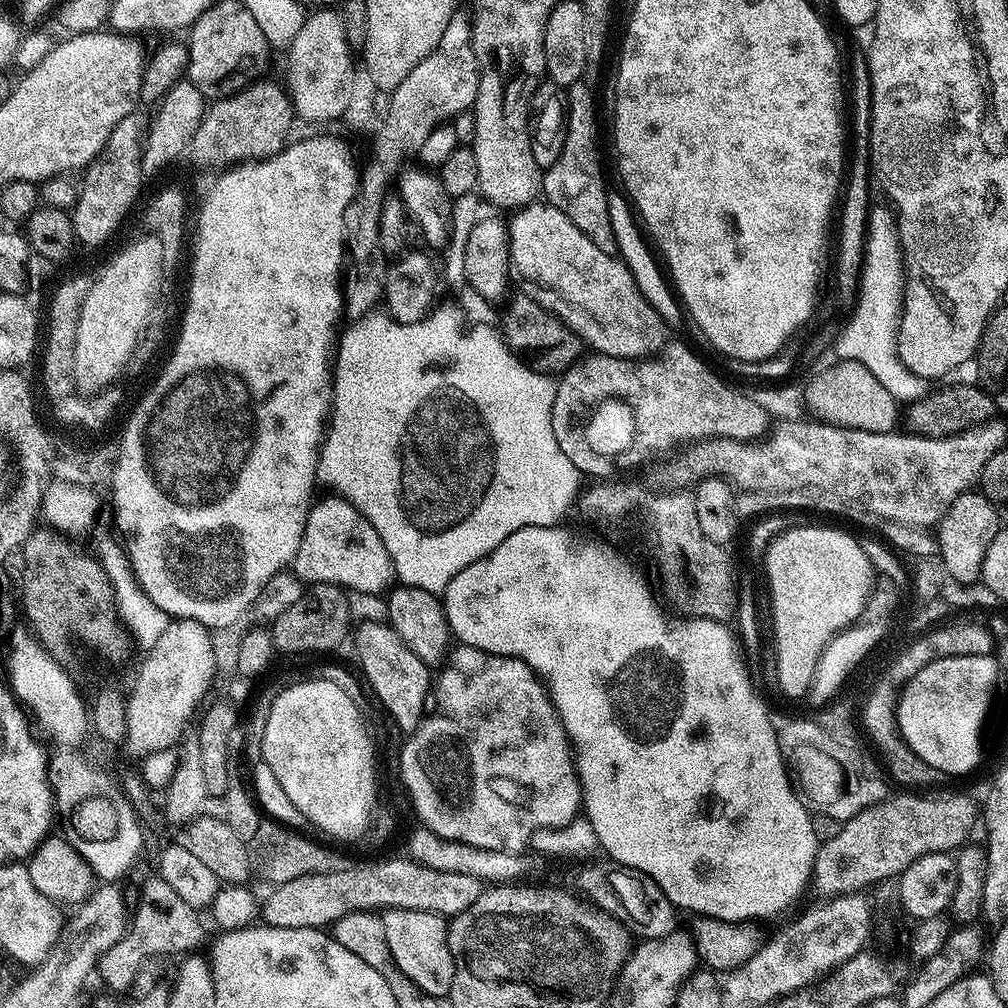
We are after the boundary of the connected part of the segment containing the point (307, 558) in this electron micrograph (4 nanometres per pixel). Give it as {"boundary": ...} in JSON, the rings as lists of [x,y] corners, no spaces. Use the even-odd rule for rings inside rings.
{"boundary":[[[328,494],[325,500],[317,499],[309,507],[306,526],[302,530],[302,542],[298,542],[298,550],[294,554],[290,565],[290,572],[297,579],[303,581],[305,585],[313,584],[338,584],[348,586],[348,583],[355,578],[356,560],[368,560],[368,592],[372,596],[387,593],[389,589],[397,583],[394,562],[382,546],[382,538],[378,538],[378,530],[365,522],[364,515],[349,501],[344,500],[335,494]],[[320,524],[332,524],[329,528],[324,528],[320,532]]]}

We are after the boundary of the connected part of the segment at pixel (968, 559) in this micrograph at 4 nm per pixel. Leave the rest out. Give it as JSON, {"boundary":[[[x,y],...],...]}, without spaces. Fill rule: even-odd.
{"boundary":[[[969,490],[954,498],[954,502],[944,511],[944,517],[938,525],[938,553],[943,571],[951,579],[962,584],[979,581],[986,550],[990,550],[990,542],[994,542],[1001,527],[994,506],[990,506],[983,492]]]}

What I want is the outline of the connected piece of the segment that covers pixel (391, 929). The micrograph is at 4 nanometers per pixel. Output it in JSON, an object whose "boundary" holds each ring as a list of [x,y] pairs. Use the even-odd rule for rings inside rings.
{"boundary":[[[390,908],[383,913],[387,945],[403,974],[425,992],[437,998],[447,997],[454,982],[454,958],[448,945],[449,921],[433,912]]]}

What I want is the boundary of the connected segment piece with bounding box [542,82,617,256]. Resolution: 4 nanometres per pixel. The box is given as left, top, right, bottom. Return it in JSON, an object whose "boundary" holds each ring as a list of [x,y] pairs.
{"boundary":[[[585,82],[572,84],[566,89],[566,111],[568,113],[568,133],[566,146],[558,154],[558,162],[546,169],[542,176],[542,196],[553,204],[602,254],[617,255],[613,227],[607,210],[609,185],[604,185],[604,168],[600,165],[600,152],[596,149],[596,93]]]}

